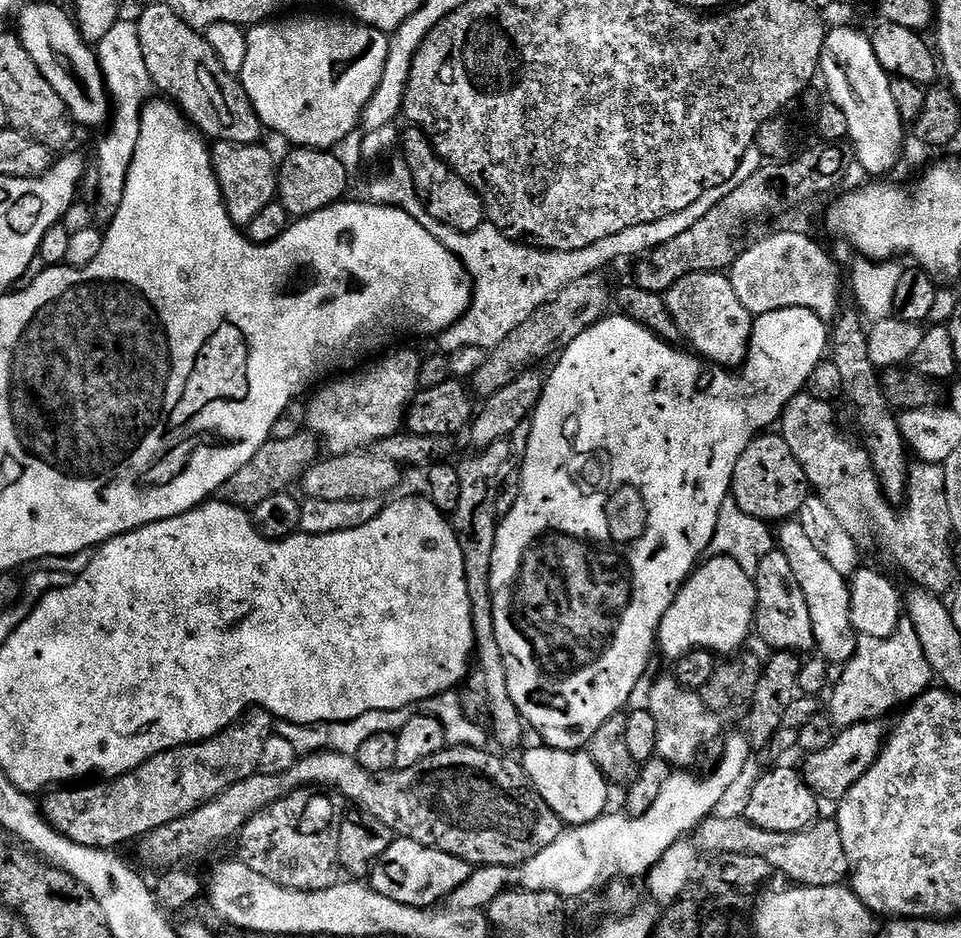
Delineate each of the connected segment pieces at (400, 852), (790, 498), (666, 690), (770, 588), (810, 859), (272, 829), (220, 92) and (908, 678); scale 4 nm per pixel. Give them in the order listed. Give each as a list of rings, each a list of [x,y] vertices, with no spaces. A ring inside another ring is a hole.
[[[420,838],[393,839],[392,845],[371,865],[372,880],[370,886],[394,902],[412,904],[415,908],[433,905],[444,894],[454,889],[460,880],[469,879],[469,861],[461,860],[452,852],[446,852],[439,846],[433,846]]]
[[[760,434],[742,450],[742,458],[734,466],[731,499],[735,507],[765,522],[783,521],[800,511],[810,494],[810,485],[798,458],[779,434]]]
[[[675,675],[664,676],[652,688],[646,706],[658,722],[658,742],[656,751],[659,759],[668,761],[672,766],[692,766],[696,755],[707,744],[712,744],[721,735],[717,713],[704,705],[703,695],[695,688],[688,688]],[[720,732],[720,733],[719,733]]]
[[[770,550],[762,558],[754,579],[756,582],[755,631],[757,633],[760,631],[762,639],[776,644],[772,646],[777,649],[811,653],[816,648],[816,639],[810,622],[810,606],[806,606],[806,594],[802,594],[802,586],[798,586],[798,578],[794,578],[794,570],[790,567],[786,554],[779,550]]]
[[[709,814],[700,821],[694,832],[694,840],[701,849],[719,854],[725,852],[753,852],[766,858],[777,873],[785,872],[789,881],[803,886],[822,886],[840,884],[849,875],[846,846],[842,846],[842,834],[838,830],[835,819],[817,819],[796,832],[771,832],[751,824],[743,815],[720,816]]]
[[[301,786],[295,792],[275,800],[273,804],[255,812],[250,819],[244,823],[244,827],[238,833],[240,839],[239,859],[246,866],[258,870],[262,874],[278,882],[285,884],[288,888],[302,888],[315,890],[329,879],[328,875],[335,870],[340,860],[340,822],[341,813],[336,813],[336,804],[328,796],[327,791],[316,786]]]
[[[171,3],[150,5],[140,20],[135,21],[135,26],[153,85],[159,91],[161,88],[169,92],[164,94],[171,97],[176,107],[209,141],[241,146],[261,143],[262,125],[244,85],[218,62],[207,39],[172,11]]]
[[[900,622],[886,637],[859,637],[856,652],[839,669],[836,689],[832,692],[832,723],[837,729],[850,728],[869,718],[883,717],[887,708],[903,705],[933,683],[934,673],[912,623]]]

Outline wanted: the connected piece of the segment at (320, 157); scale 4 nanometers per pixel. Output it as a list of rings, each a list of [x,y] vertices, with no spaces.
[[[296,148],[285,160],[281,159],[276,174],[278,203],[288,211],[289,217],[303,218],[326,210],[331,204],[341,203],[348,188],[348,168],[332,150]]]

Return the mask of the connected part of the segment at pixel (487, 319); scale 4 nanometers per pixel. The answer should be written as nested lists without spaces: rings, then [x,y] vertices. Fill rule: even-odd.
[[[400,156],[390,161],[388,169],[378,173],[376,180],[369,182],[367,199],[371,203],[387,204],[389,208],[400,208],[410,214],[410,218],[414,218],[418,226],[438,238],[438,242],[442,242],[446,250],[453,252],[464,263],[464,271],[472,277],[471,306],[458,323],[451,324],[439,333],[438,348],[444,354],[451,354],[463,348],[495,348],[519,324],[529,320],[543,304],[552,300],[566,286],[578,282],[578,278],[603,273],[607,264],[624,260],[627,256],[643,257],[659,244],[670,242],[668,236],[676,232],[676,220],[666,217],[664,220],[655,220],[652,224],[639,224],[618,234],[610,234],[577,252],[541,250],[523,242],[509,240],[493,224],[487,222],[473,232],[459,232],[430,218],[416,194],[408,164]]]

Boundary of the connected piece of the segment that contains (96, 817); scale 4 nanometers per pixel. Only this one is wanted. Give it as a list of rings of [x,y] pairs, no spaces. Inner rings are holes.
[[[253,706],[231,728],[225,728],[217,736],[169,748],[130,772],[105,779],[108,780],[105,784],[92,784],[89,788],[60,786],[49,791],[49,796],[42,800],[42,814],[74,842],[91,848],[115,849],[120,846],[116,844],[135,841],[153,828],[185,816],[230,785],[253,775],[262,762],[262,749],[274,735],[272,723],[272,713]]]

